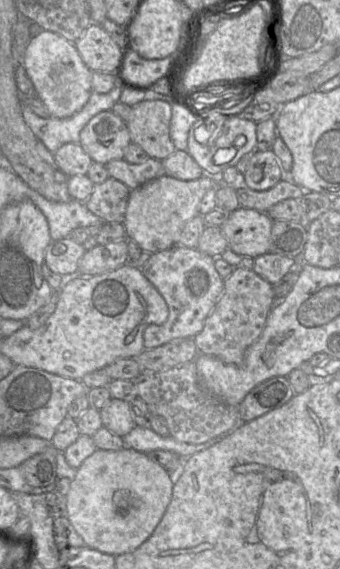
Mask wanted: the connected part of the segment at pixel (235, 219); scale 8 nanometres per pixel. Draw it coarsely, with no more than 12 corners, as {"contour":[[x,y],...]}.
{"contour":[[239,207],[220,228],[228,249],[256,258],[269,252],[273,222]]}

